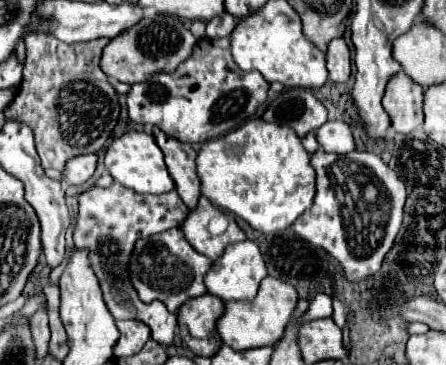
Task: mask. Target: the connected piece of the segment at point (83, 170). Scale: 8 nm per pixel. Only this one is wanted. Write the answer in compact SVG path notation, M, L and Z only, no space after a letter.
M84 154L76 156L66 162L64 180L68 184L84 184L96 170L96 154Z

